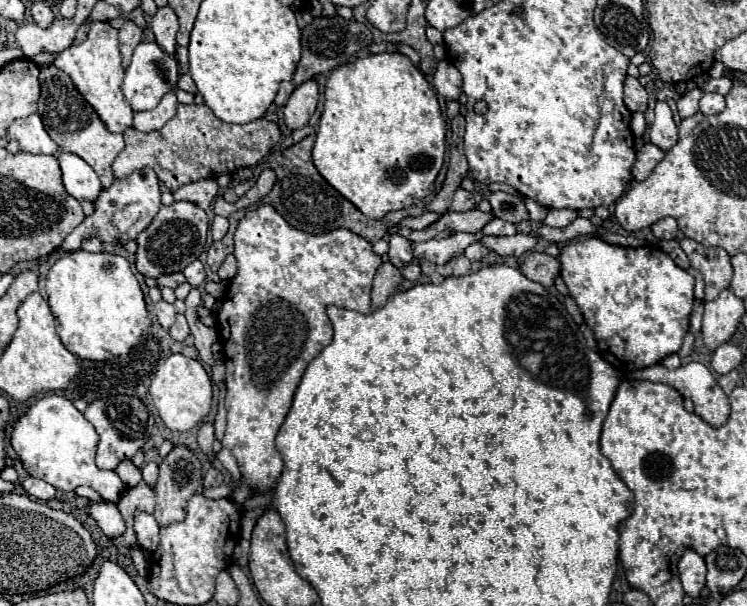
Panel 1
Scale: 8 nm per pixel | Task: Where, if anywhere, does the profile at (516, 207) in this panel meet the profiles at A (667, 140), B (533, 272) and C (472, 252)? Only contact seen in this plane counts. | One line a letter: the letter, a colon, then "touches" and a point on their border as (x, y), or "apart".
A: apart
B: apart
C: apart

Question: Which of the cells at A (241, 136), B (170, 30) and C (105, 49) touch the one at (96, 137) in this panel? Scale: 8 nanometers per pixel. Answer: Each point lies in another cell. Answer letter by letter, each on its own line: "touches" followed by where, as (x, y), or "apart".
A: touches (117, 155)
B: apart
C: touches (85, 99)

